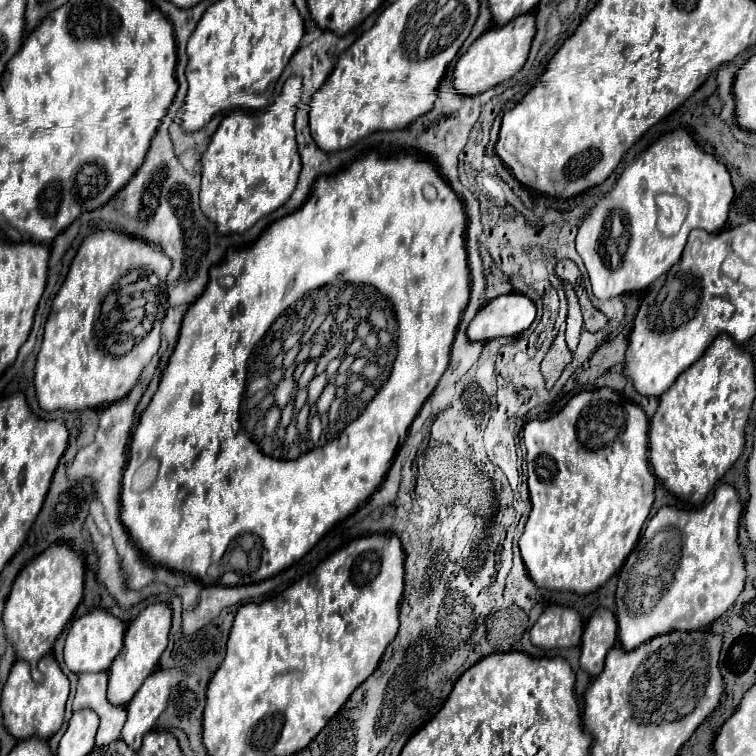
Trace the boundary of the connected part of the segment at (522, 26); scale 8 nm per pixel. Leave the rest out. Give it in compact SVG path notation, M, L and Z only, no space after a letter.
M521 14L501 28L489 28L487 32L483 32L471 44L471 48L457 60L455 80L453 80L455 90L459 90L459 94L463 96L477 96L501 84L503 80L515 76L527 60L533 36L535 36L535 16L533 14Z

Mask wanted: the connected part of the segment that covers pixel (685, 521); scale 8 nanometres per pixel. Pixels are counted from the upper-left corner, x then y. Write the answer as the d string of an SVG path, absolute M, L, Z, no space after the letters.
M721 484L711 502L697 510L679 510L663 506L649 520L643 536L639 538L633 552L627 556L617 582L617 622L619 640L625 650L635 650L639 644L653 636L669 634L675 630L691 632L707 628L717 620L741 594L745 584L745 560L737 542L737 526L741 518L741 504L737 490L729 484Z

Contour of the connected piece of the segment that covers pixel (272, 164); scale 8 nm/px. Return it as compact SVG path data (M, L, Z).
M291 76L275 102L257 118L253 118L253 122L247 122L247 112L231 112L223 118L217 132L211 136L211 142L201 158L201 212L211 222L215 222L219 234L235 234L249 230L259 218L275 212L293 194L301 172L301 160L293 130L299 96L301 78Z

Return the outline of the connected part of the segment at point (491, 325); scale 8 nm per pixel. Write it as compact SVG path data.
M521 292L489 300L467 326L469 340L485 342L497 336L517 336L535 320L535 304Z

